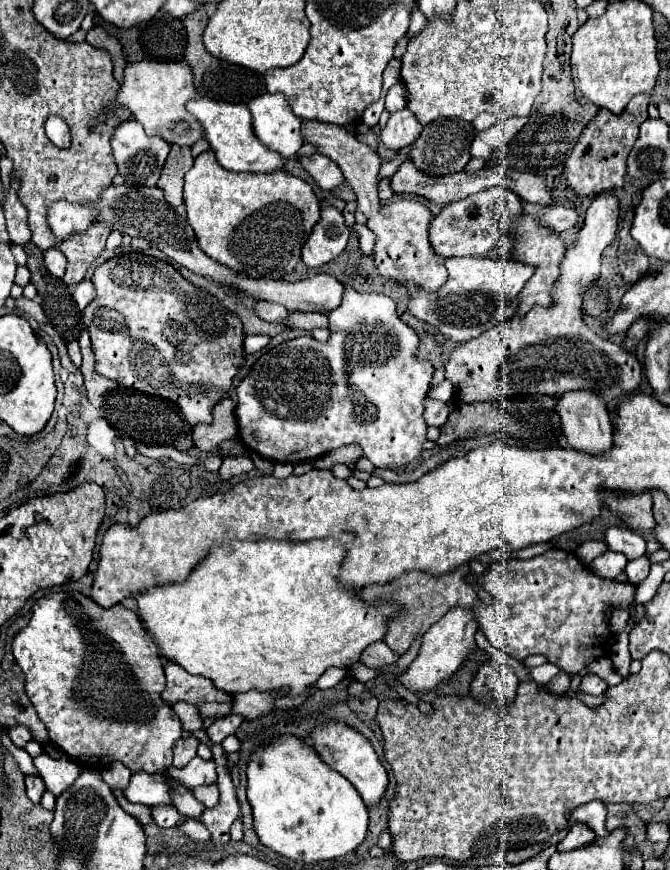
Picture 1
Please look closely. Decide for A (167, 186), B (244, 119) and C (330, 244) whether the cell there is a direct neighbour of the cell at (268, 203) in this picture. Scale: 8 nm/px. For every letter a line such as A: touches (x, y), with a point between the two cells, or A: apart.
A: touches (184, 180)
B: touches (239, 171)
C: touches (310, 233)

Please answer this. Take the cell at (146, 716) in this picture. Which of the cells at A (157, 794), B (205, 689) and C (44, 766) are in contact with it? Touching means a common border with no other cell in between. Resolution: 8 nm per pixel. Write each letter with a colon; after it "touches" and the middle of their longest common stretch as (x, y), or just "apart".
A: touches (148, 772)
B: touches (165, 683)
C: touches (74, 760)

